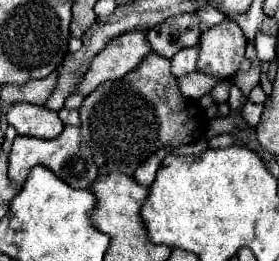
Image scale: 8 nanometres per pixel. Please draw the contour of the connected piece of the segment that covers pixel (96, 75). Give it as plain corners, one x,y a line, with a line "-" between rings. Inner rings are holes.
132,30
130,34
120,34
118,38
112,38
104,46
104,50
94,56
94,62
90,62
90,70
82,74
82,82
78,82
78,94
88,96
96,90
96,86
108,80
124,78
150,52
152,48
146,40
144,30

